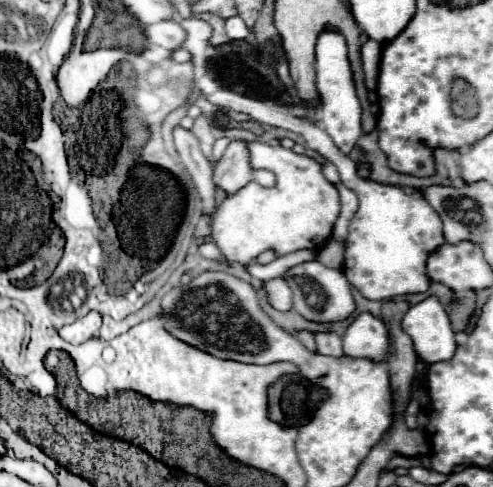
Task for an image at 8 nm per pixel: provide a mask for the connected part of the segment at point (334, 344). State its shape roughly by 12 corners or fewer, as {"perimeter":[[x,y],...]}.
{"perimeter":[[334,331],[314,333],[318,353],[344,355]]}

